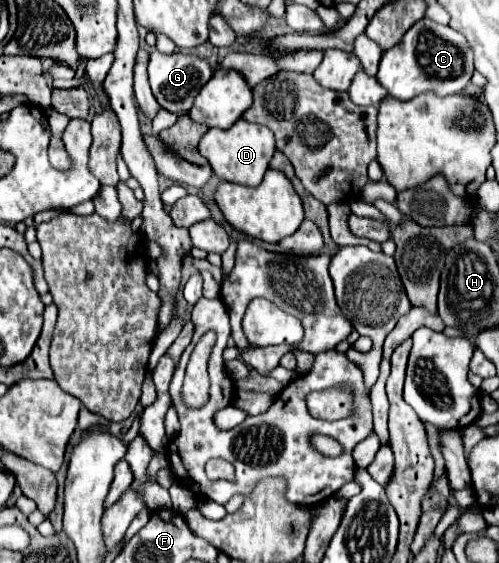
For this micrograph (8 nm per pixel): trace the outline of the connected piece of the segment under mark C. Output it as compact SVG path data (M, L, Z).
M427 17L417 21L403 39L383 51L377 81L389 91L395 99L411 99L423 91L435 91L437 95L451 95L463 91L473 75L473 51L469 51L469 43L465 37L451 29L449 25L439 25Z

